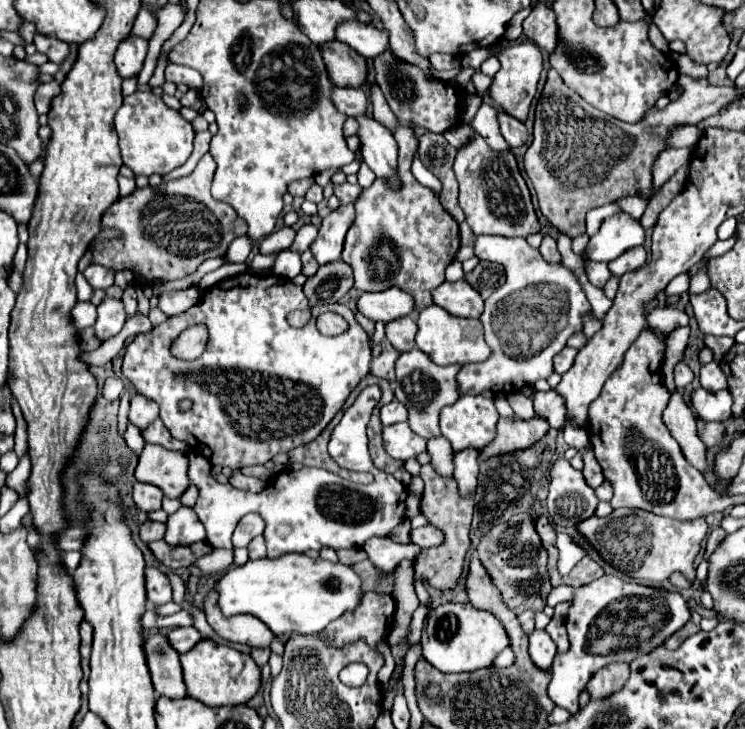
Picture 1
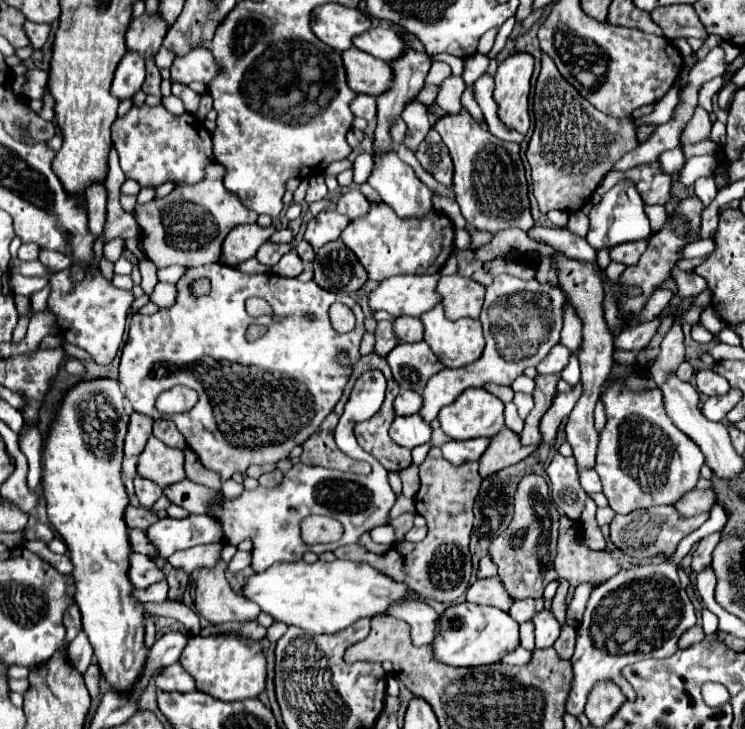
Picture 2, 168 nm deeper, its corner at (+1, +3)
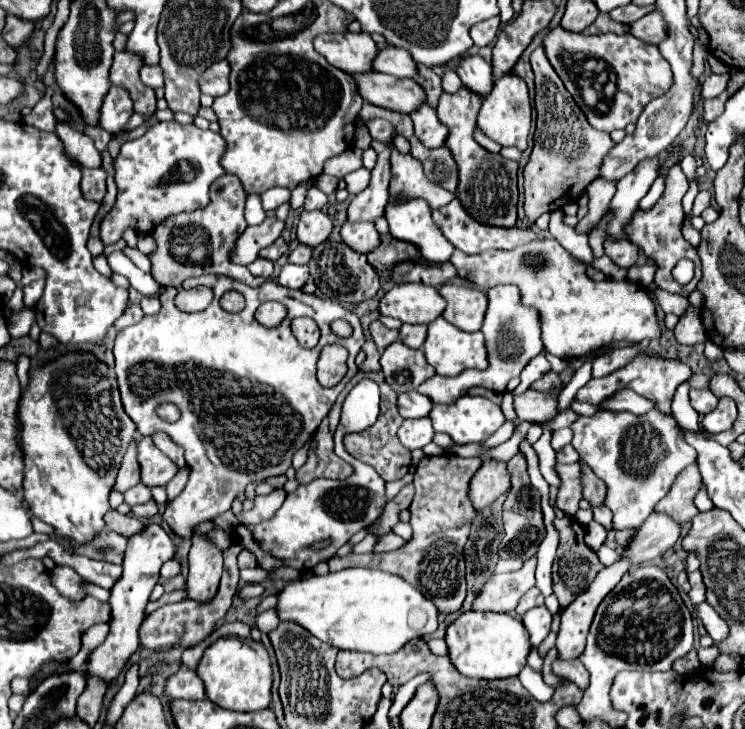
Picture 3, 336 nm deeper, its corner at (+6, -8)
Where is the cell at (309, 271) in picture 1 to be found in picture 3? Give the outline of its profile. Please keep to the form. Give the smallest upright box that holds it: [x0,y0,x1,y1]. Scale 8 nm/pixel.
[288,244,312,264]

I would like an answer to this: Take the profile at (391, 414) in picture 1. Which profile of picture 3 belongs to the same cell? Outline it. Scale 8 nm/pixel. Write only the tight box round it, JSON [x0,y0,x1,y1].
[398,390,432,418]

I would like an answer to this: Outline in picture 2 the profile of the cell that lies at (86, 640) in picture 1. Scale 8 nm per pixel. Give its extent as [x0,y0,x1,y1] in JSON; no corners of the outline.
[67,631,93,673]

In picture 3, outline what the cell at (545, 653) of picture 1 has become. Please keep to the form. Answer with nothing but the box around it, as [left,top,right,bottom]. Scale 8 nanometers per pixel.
[522,606,552,646]

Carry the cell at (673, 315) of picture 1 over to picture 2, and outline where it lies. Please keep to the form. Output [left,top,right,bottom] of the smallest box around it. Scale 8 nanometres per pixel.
[615,317,661,351]

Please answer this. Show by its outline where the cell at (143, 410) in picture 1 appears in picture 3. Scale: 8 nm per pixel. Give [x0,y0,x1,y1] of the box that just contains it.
[114,440,140,494]

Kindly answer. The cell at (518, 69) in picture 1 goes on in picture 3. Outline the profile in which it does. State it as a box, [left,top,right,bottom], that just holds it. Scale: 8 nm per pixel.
[478,74,532,152]

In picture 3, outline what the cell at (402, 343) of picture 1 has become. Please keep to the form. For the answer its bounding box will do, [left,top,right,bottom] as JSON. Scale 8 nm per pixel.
[400,324,428,348]

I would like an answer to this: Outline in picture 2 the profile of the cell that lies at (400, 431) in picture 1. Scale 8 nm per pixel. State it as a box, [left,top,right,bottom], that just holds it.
[389,415,431,449]

